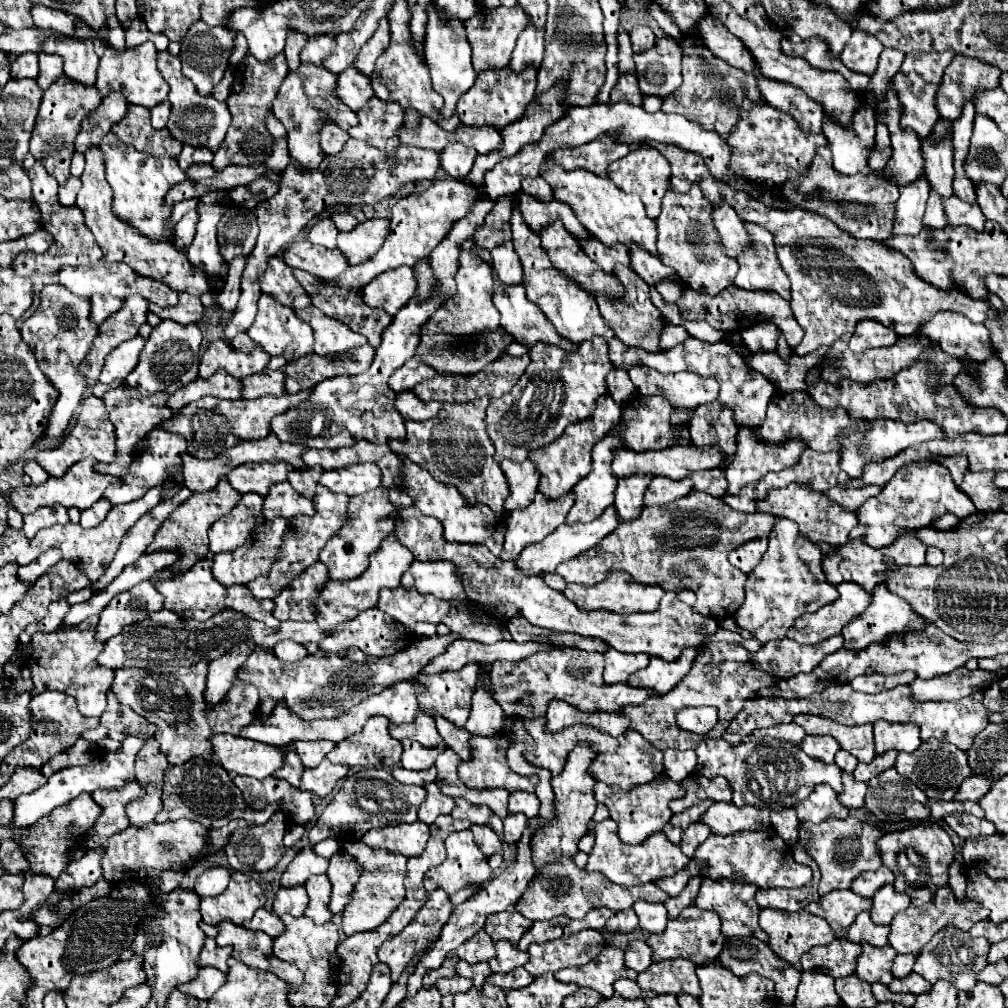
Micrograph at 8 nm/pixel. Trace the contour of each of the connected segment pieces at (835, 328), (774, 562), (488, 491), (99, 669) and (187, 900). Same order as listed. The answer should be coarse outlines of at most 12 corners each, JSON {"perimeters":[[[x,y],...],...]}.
{"perimeters":[[[644,145],[710,203],[774,235],[808,355],[872,317],[912,337],[986,301],[920,279],[908,257],[802,207],[764,205],[698,153]],[[784,517],[736,623],[760,643],[838,599],[822,551]],[[488,397],[406,421],[400,451],[500,515]],[[98,617],[36,633],[28,659],[36,693],[72,695],[102,715],[114,671],[98,665]],[[194,889],[146,919],[132,951],[158,1005],[198,973],[204,933]]]}

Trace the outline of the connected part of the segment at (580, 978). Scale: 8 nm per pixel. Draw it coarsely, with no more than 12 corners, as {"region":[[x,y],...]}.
{"region":[[604,947],[580,969],[562,969],[562,983],[614,995],[614,981],[628,977],[624,951]]}

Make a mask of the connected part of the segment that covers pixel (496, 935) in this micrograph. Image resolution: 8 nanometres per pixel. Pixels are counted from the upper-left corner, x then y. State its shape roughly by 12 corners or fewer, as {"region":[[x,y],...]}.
{"region":[[514,907],[492,913],[486,933],[512,945],[532,927]]}

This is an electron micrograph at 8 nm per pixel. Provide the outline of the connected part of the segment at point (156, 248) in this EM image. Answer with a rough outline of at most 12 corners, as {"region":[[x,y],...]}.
{"region":[[100,147],[86,151],[78,209],[104,261],[178,293],[212,293],[186,253],[132,233],[112,211]]}

